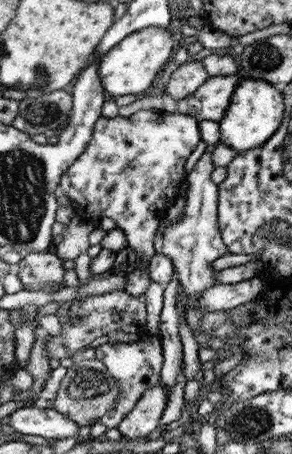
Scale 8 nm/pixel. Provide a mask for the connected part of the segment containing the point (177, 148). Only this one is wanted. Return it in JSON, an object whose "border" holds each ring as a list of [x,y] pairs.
{"border":[[[139,110],[131,116],[101,117],[93,128],[93,134],[83,154],[63,174],[60,186],[72,201],[75,217],[89,221],[93,229],[102,218],[112,218],[117,227],[125,231],[128,246],[137,256],[136,269],[149,269],[151,258],[156,254],[154,238],[159,221],[175,204],[179,184],[188,177],[185,162],[201,140],[198,120],[191,115],[167,111]]]}

